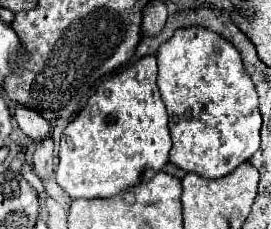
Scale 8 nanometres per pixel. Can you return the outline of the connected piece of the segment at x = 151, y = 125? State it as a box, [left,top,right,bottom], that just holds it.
[56,56,168,198]

